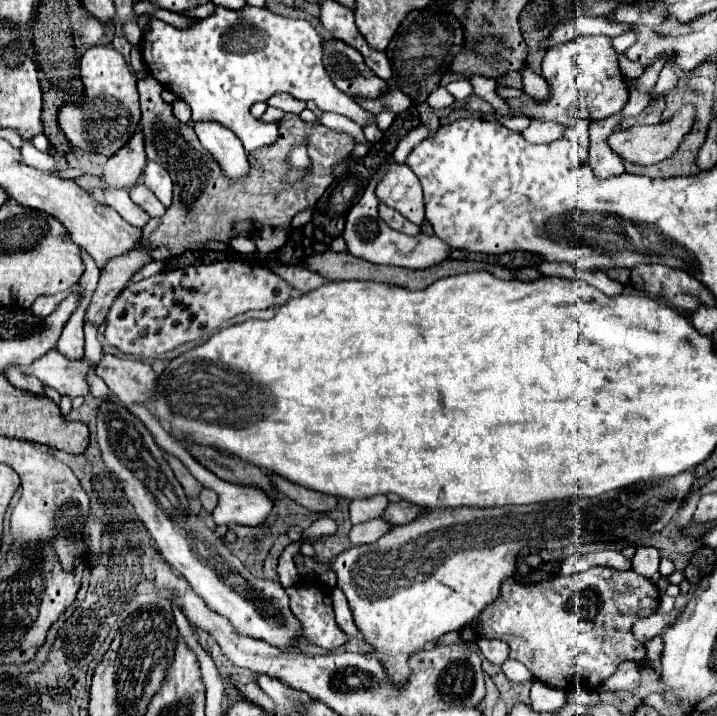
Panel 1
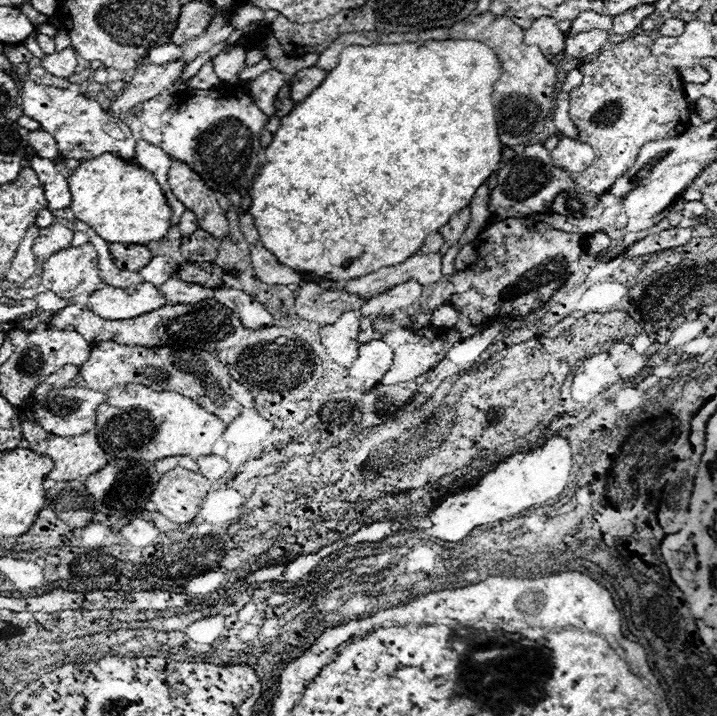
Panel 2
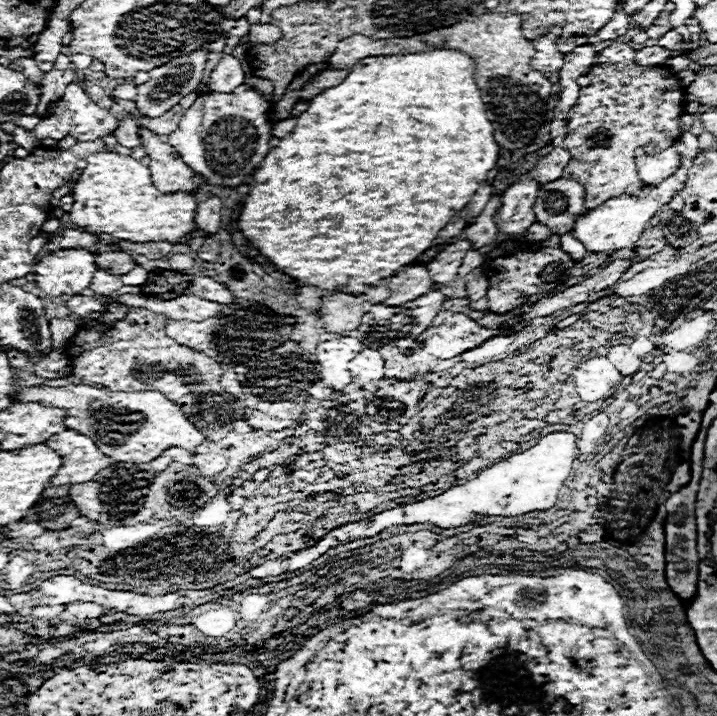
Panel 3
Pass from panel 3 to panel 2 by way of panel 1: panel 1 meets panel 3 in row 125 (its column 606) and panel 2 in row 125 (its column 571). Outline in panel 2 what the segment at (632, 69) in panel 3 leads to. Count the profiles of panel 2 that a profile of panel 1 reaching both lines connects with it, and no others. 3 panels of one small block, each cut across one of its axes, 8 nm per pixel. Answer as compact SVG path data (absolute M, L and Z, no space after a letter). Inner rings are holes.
M646 34L634 36L636 44L630 44L630 40L624 40L620 44L612 46L612 54L598 54L592 58L592 62L580 66L580 72L584 74L584 82L570 92L570 118L574 120L578 128L578 136L582 142L590 144L596 152L596 160L592 162L592 168L586 168L580 174L572 174L574 182L582 192L588 194L602 194L606 186L610 186L618 176L628 172L628 168L634 164L640 148L646 142L652 140L664 140L672 136L680 136L686 132L690 124L690 110L688 100L684 98L682 80L674 66L674 62L666 56L652 56L652 38Z

